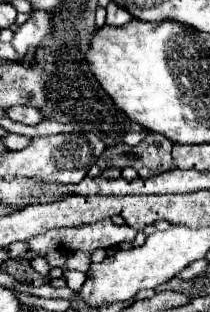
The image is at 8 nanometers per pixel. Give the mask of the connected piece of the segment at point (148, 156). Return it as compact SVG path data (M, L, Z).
M148 132L138 146L118 144L114 148L106 148L104 154L98 158L98 164L102 170L110 166L116 168L132 166L138 170L138 176L150 178L174 168L170 150L172 142L166 136L158 132Z

